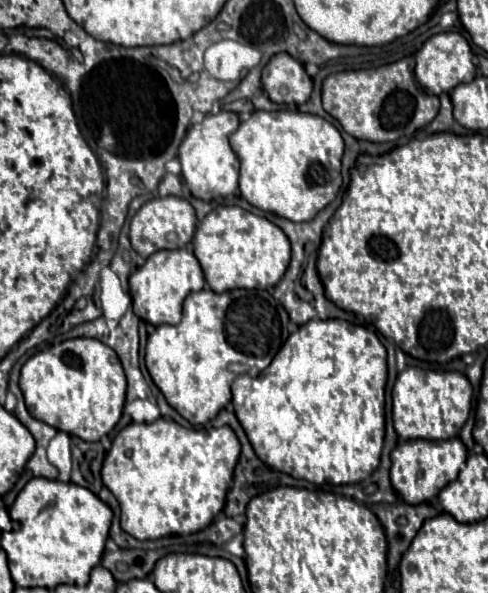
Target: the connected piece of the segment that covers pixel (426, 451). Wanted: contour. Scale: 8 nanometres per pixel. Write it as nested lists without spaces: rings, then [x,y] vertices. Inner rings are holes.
[[[459,437],[447,441],[427,441],[427,439],[411,439],[399,443],[391,453],[391,483],[395,491],[403,497],[405,503],[417,505],[425,503],[449,483],[457,479],[461,465],[467,459],[467,449]]]

